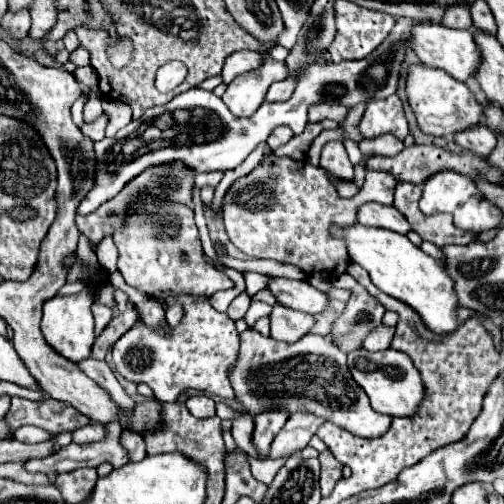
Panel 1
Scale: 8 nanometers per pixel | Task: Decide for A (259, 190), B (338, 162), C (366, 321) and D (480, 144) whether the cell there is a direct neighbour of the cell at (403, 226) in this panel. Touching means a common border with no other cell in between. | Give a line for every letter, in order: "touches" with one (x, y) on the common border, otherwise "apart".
A: touches (368, 202)
B: apart
C: apart
D: apart

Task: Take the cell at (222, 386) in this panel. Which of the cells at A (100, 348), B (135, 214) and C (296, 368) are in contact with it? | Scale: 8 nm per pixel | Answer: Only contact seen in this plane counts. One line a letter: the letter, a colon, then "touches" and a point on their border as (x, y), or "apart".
A: touches (122, 334)
B: touches (199, 295)
C: touches (233, 367)

